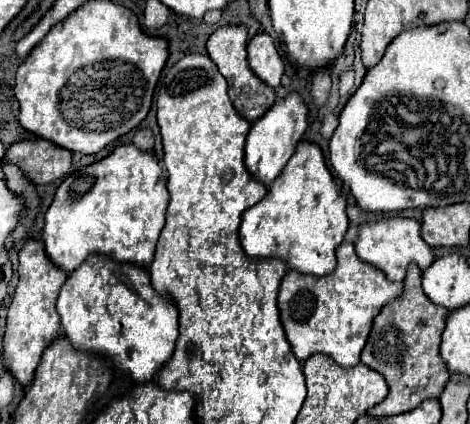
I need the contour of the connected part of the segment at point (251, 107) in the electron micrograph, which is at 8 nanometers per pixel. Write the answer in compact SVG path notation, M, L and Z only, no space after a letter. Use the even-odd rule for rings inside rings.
M244 26L218 28L208 38L208 56L214 60L220 74L228 80L228 96L230 96L236 112L242 118L246 118L248 122L256 122L274 106L276 96L274 96L274 90L268 84L264 84L258 76L254 76L254 72L250 70L248 60L246 60L246 40L248 40L248 34L246 34Z

